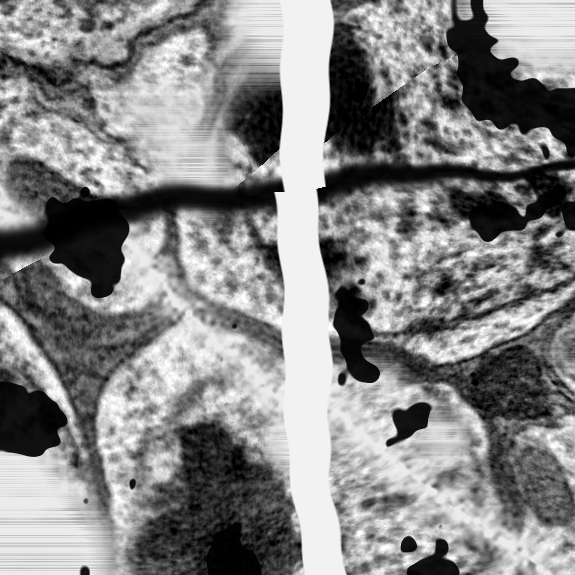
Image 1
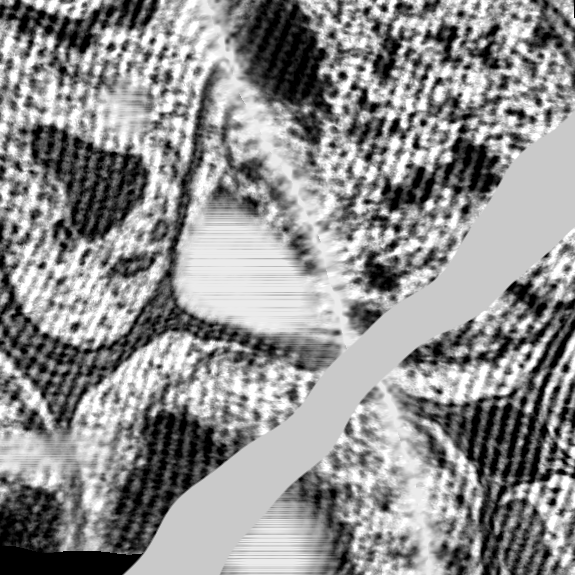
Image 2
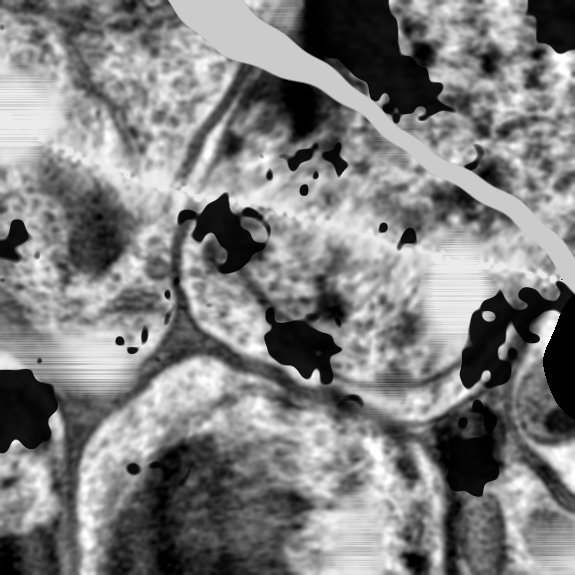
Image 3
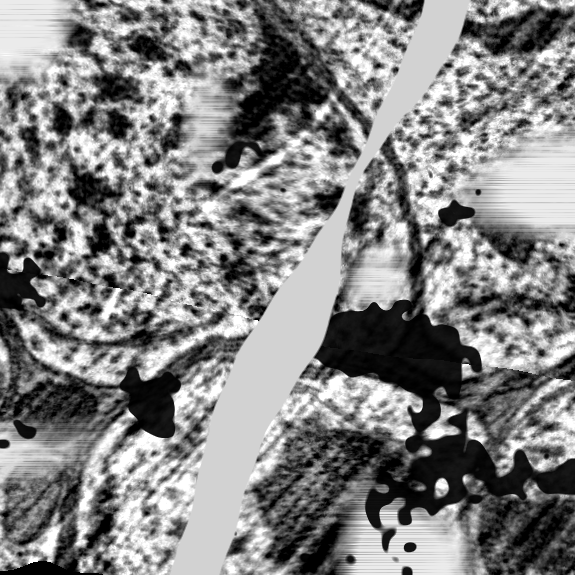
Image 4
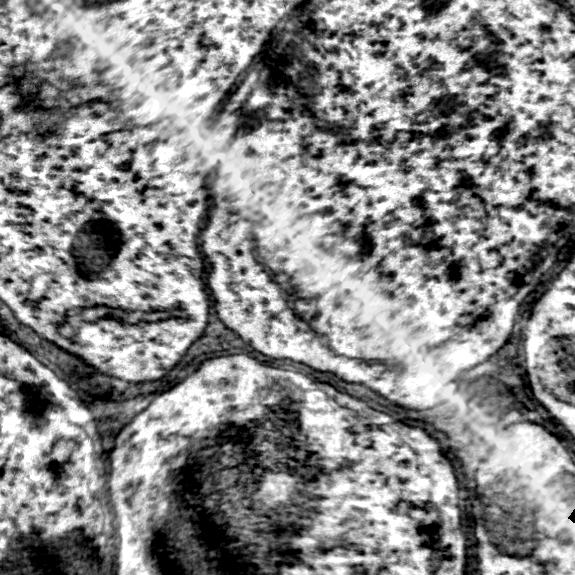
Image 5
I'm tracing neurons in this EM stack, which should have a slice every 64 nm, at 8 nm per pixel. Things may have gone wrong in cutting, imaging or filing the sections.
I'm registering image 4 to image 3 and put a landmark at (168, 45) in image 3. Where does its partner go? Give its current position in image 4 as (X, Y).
(395, 51)

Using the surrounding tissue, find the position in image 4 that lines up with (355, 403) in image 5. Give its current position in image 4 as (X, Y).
(199, 372)

